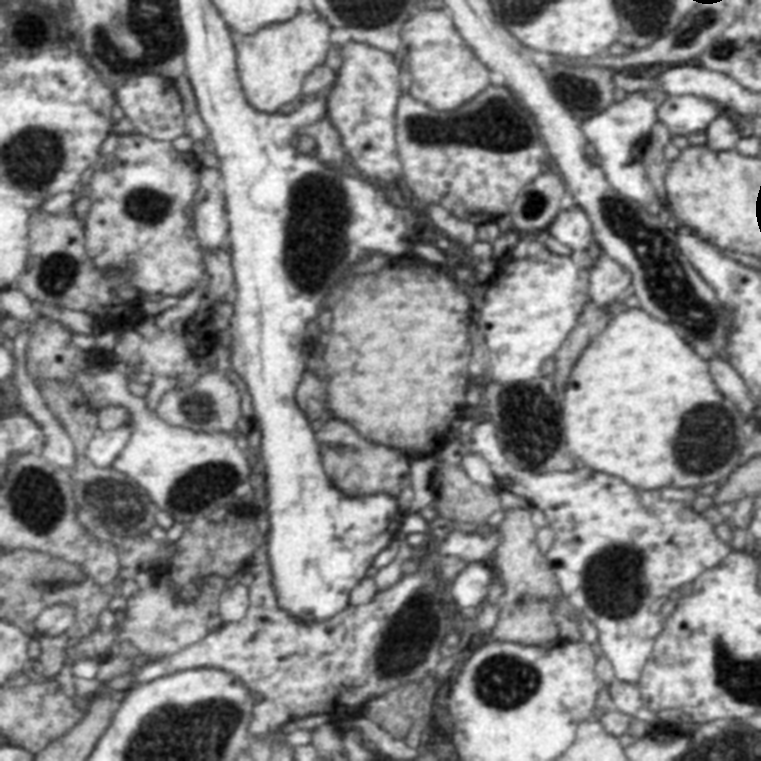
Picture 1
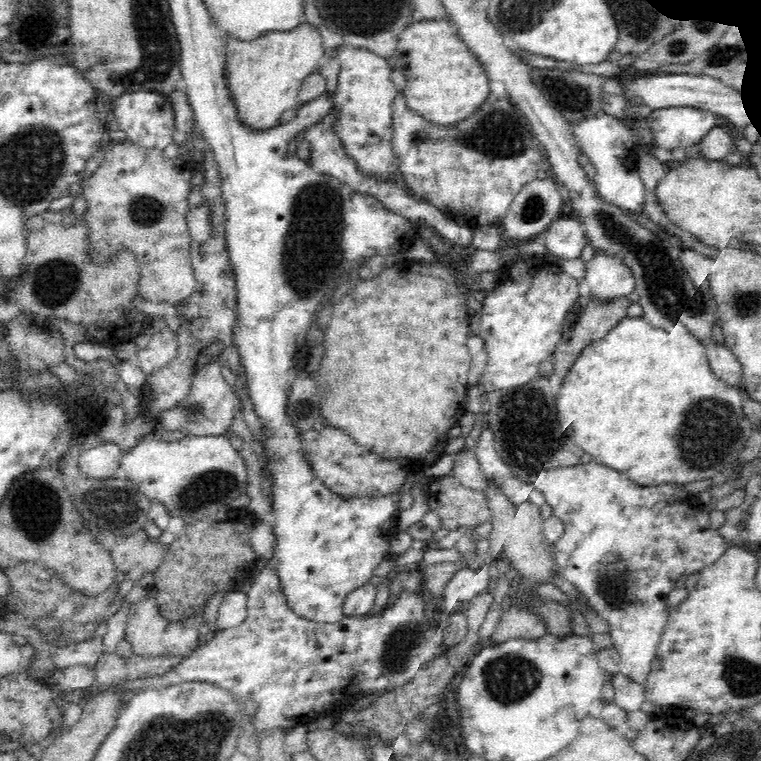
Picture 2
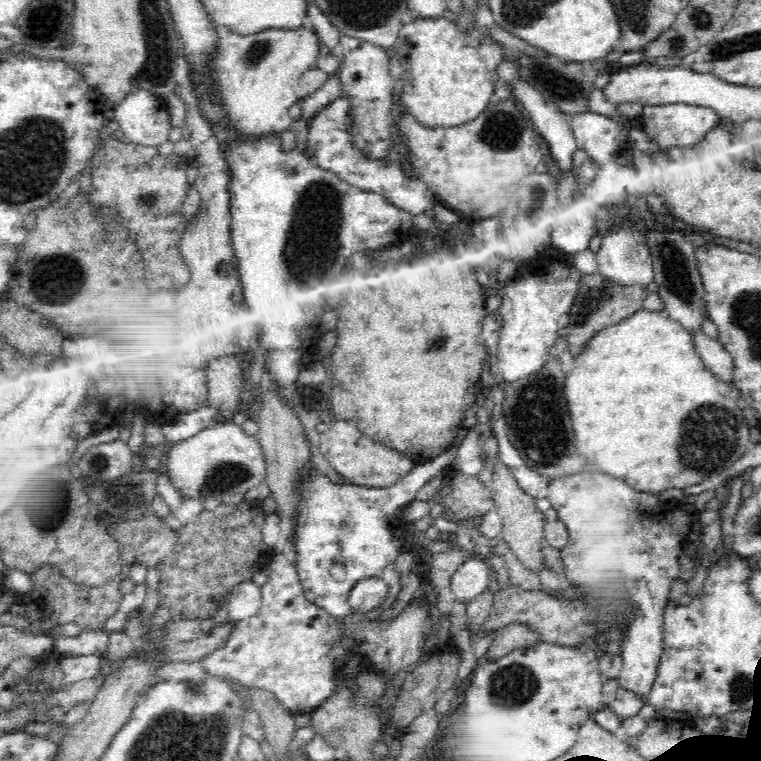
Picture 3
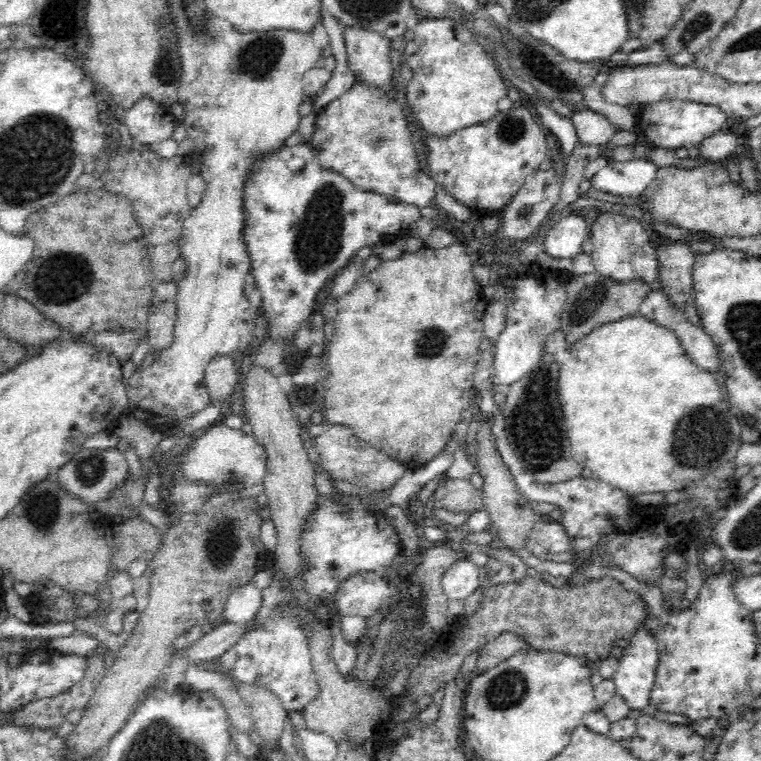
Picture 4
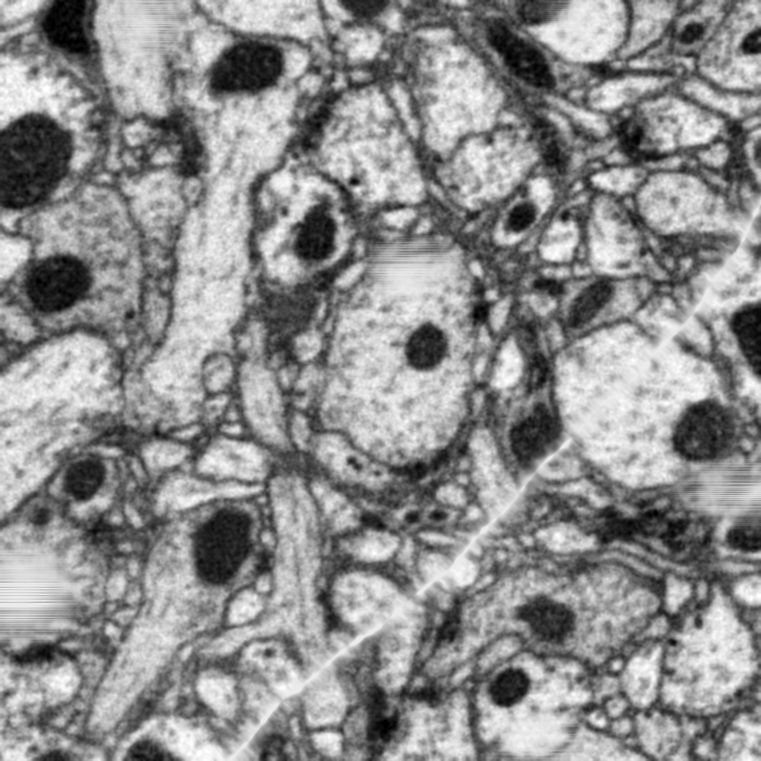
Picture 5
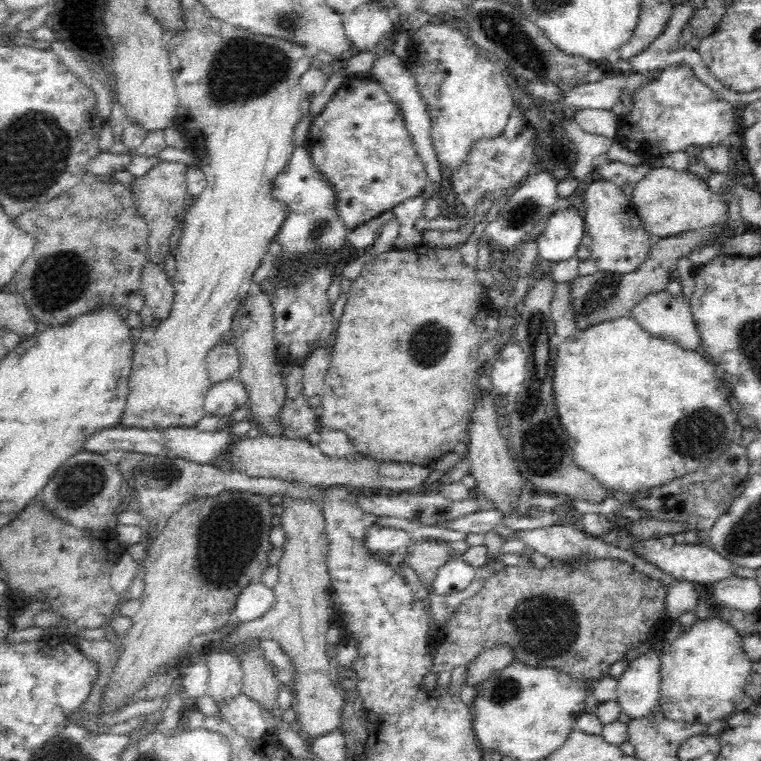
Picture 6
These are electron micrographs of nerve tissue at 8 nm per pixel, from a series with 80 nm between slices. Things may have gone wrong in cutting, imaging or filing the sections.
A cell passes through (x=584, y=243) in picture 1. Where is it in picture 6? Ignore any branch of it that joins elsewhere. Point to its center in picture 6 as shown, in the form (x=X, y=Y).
(x=559, y=239)

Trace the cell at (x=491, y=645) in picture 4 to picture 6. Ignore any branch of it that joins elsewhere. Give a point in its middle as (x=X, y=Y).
(x=497, y=657)

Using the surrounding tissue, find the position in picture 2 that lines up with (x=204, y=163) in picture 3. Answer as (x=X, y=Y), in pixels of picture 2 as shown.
(x=205, y=168)

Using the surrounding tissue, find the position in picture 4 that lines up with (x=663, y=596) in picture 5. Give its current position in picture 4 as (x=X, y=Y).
(x=659, y=600)

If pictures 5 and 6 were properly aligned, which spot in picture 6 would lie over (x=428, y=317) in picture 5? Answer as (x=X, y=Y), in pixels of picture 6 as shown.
(x=432, y=313)

